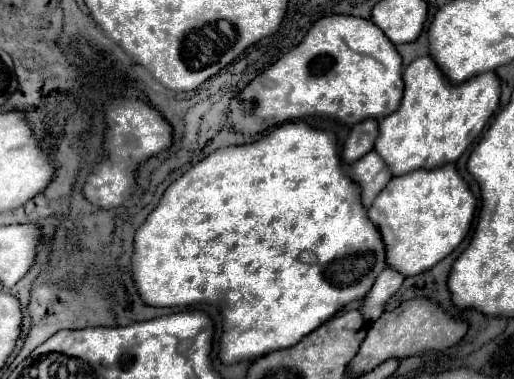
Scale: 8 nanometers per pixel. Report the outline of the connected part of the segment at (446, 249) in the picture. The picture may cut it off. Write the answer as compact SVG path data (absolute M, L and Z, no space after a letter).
M445 163L435 169L417 169L393 177L377 195L367 215L379 223L377 227L389 247L389 265L411 277L437 265L467 237L475 209L477 199L467 181L459 175L455 163Z

